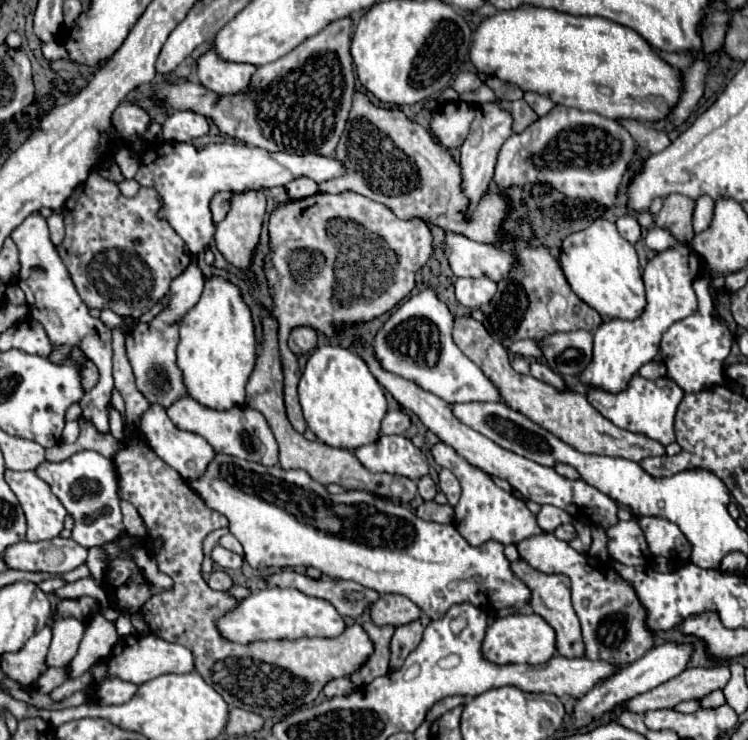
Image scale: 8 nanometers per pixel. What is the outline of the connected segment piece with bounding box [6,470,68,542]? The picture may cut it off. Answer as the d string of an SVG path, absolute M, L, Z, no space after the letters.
M6 470L6 482L20 500L20 506L26 514L26 540L38 542L60 536L68 512L62 502L52 494L50 486L42 478L38 478L36 472Z

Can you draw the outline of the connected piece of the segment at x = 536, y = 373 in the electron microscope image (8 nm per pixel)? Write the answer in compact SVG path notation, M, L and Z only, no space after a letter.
M534 360L534 362L530 364L530 374L532 374L534 378L538 378L538 380L546 382L546 384L552 384L552 386L560 388L560 390L564 390L564 388L566 388L564 380L562 380L556 372L552 372L546 364L542 364L542 362L538 362L538 360Z

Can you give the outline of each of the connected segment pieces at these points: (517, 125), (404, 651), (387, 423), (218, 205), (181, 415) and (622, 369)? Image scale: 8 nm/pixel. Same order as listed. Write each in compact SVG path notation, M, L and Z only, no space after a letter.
M516 100L516 102L500 102L506 110L512 112L514 116L514 132L522 132L526 126L530 126L532 122L538 120L538 116L534 114L534 110L524 102L524 100Z
M420 616L418 620L398 626L394 632L394 638L390 642L390 670L400 670L404 666L406 656L420 644L422 634L426 630L426 626L430 624L428 616Z
M396 410L396 412L388 412L382 420L382 426L380 426L380 434L382 436L388 436L388 434L404 434L410 426L410 418L402 412L402 410Z
M216 194L214 196L214 202L210 204L210 210L212 210L212 216L214 216L214 222L222 222L230 210L230 200L232 200L232 194Z
M182 396L168 408L168 418L174 422L176 428L188 430L188 432L194 432L194 434L200 434L202 438L206 438L206 442L214 448L214 452L230 454L230 456L266 464L266 466L274 466L278 462L278 446L276 446L274 434L270 432L266 418L252 408L238 406L238 408L226 410L226 412L206 410L206 408L198 406L190 396Z
M686 244L674 250L664 250L654 256L644 268L646 284L646 310L634 320L606 320L598 330L594 330L594 354L590 364L582 370L580 382L590 388L602 388L606 392L618 394L628 388L632 376L658 354L662 334L676 322L690 316L696 310L696 294L692 290L692 280L700 274L700 256Z

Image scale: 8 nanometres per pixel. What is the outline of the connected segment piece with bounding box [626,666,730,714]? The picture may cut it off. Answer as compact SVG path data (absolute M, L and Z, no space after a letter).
M712 666L712 668L686 668L676 678L632 698L626 706L632 712L644 714L650 710L674 708L680 702L688 700L702 700L704 696L712 694L714 690L722 690L730 680L730 670L726 666Z

